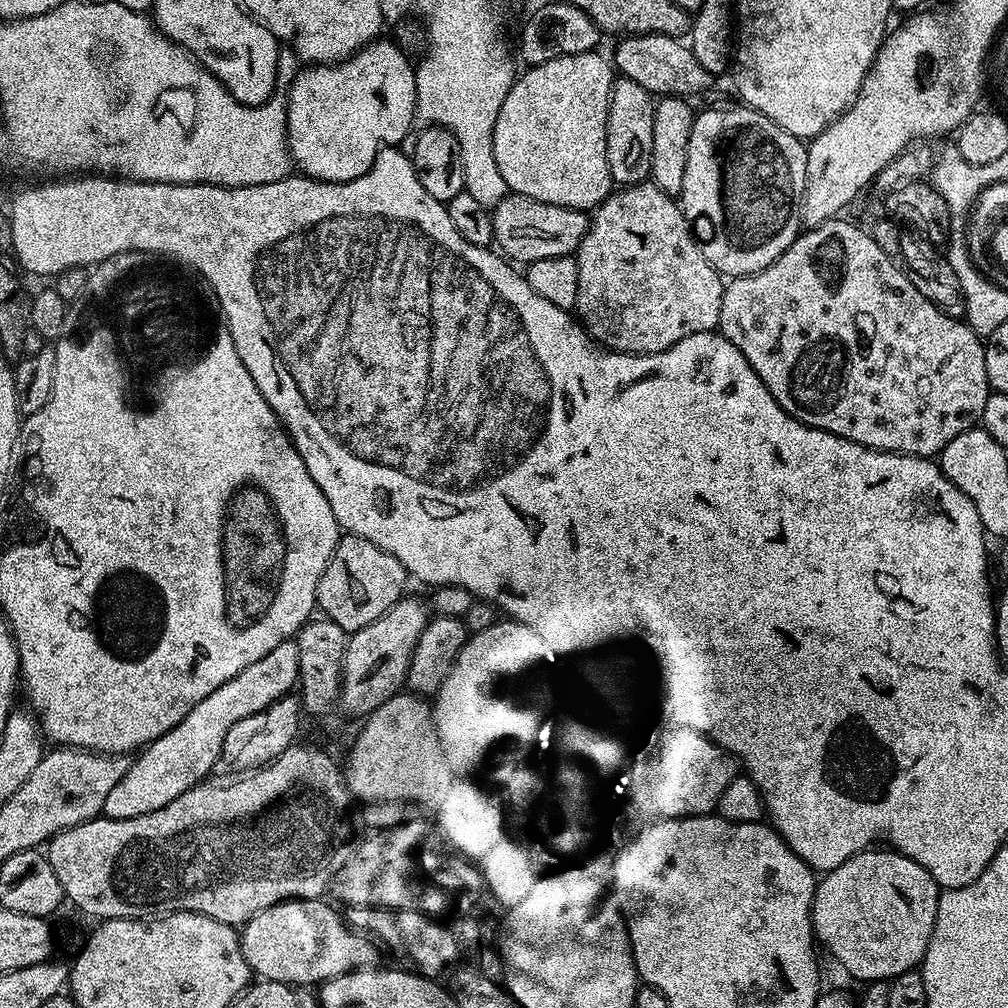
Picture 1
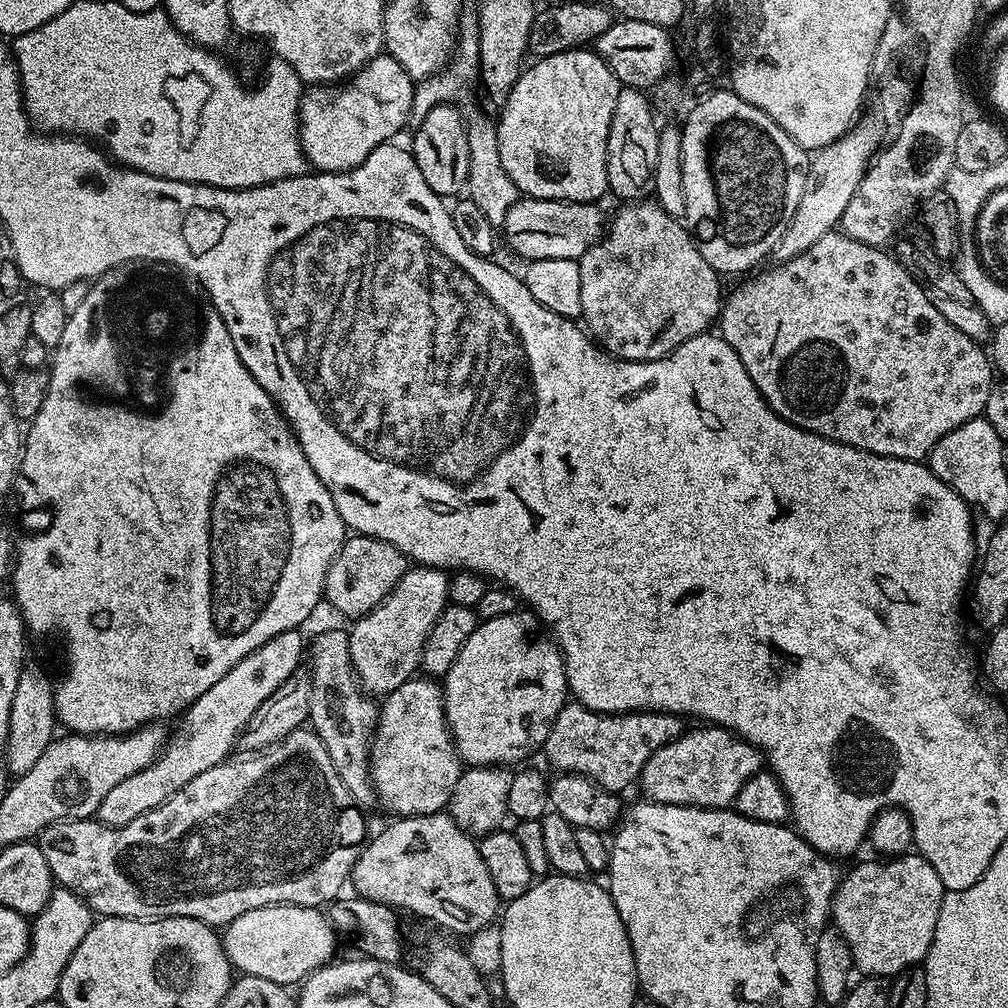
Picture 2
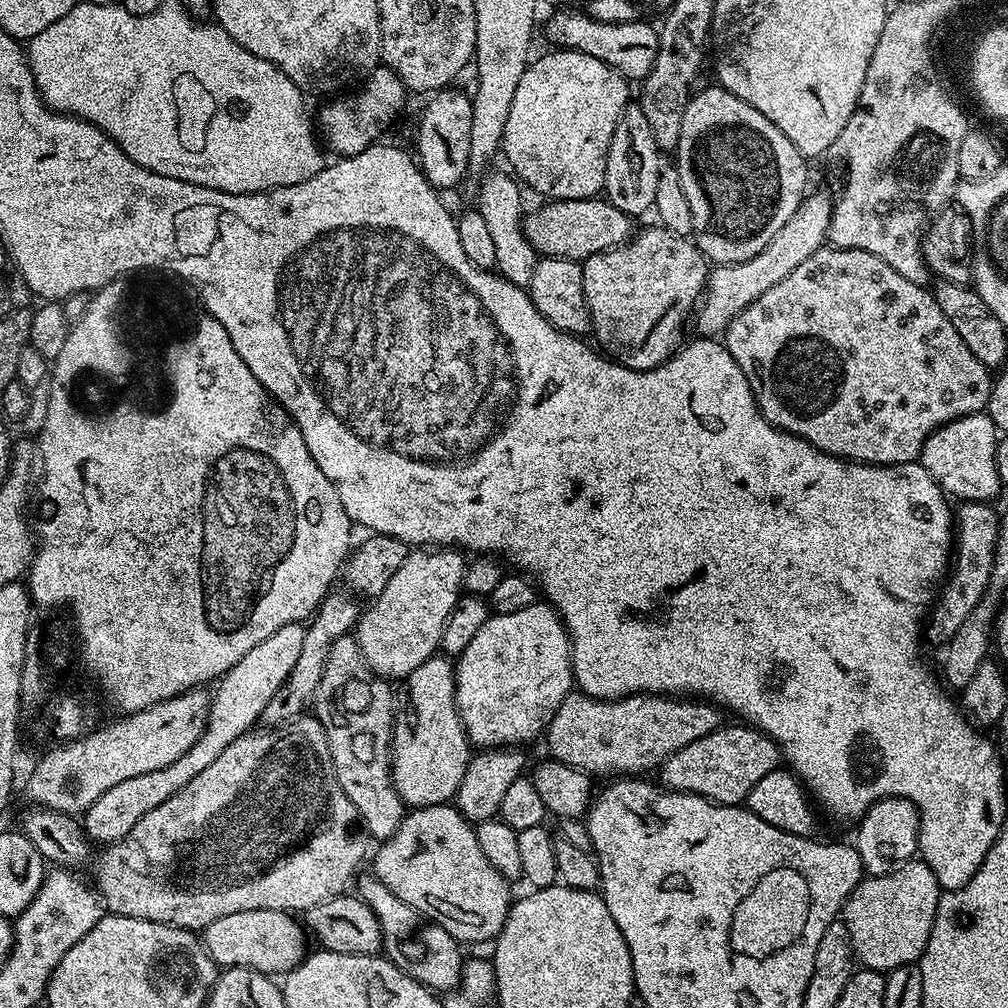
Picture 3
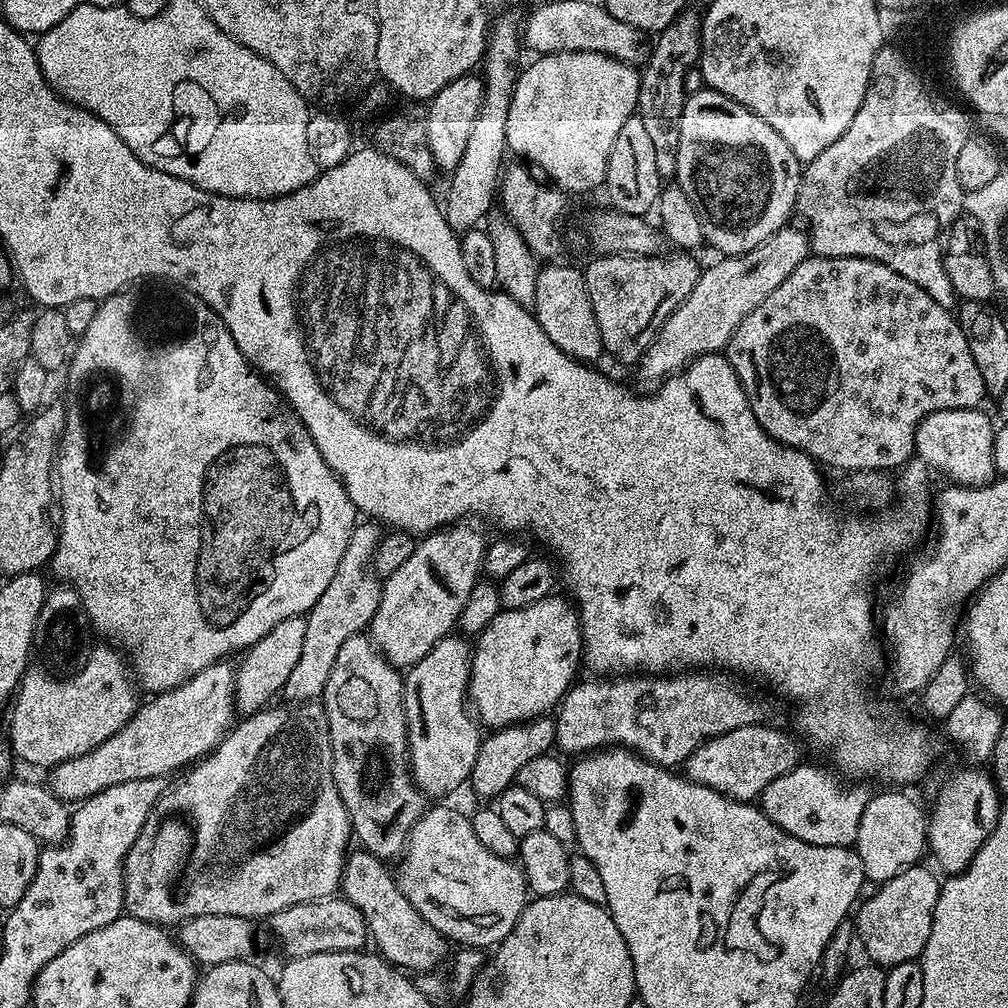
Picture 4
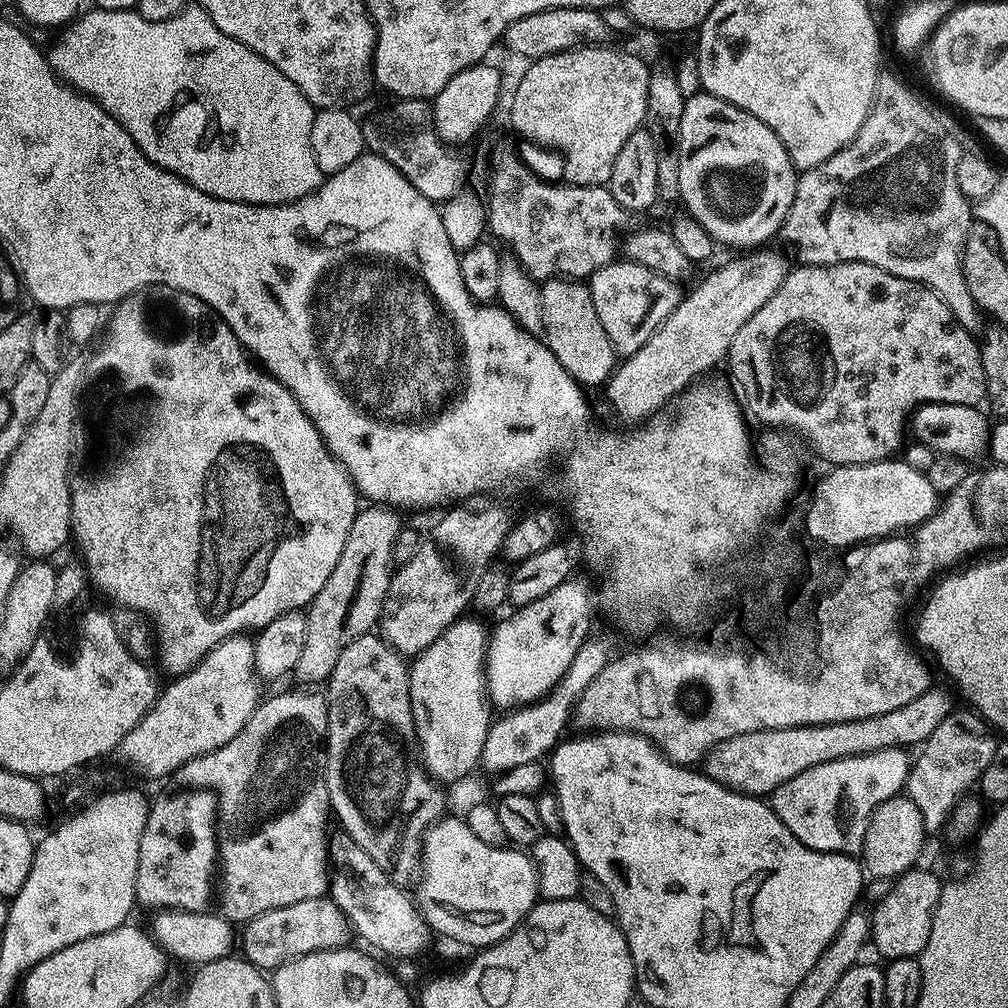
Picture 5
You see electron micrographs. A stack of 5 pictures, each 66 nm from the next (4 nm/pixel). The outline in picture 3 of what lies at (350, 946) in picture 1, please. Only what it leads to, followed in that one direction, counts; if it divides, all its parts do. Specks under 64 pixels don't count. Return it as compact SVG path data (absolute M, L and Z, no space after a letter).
M238 910L238 914L226 914L226 918L218 918L218 922L210 922L202 930L204 949L221 969L249 968L265 974L287 974L297 968L306 955L304 936L306 940L305 929L295 915L278 910Z

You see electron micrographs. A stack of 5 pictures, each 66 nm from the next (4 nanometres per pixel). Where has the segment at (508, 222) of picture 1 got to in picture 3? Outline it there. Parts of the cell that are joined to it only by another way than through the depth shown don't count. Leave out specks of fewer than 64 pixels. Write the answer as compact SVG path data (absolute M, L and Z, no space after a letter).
M607 198L552 200L531 212L523 217L522 227L530 246L541 257L561 256L582 262L587 256L627 244L634 232L633 217L618 210Z

